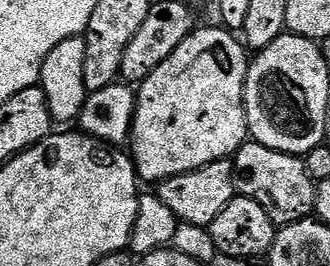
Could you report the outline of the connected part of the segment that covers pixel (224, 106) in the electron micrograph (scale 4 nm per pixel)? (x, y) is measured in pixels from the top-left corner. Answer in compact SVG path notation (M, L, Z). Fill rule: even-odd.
M198 26L136 88L131 158L138 176L150 185L228 159L247 142L245 78L251 59L244 42L234 32L216 26Z

